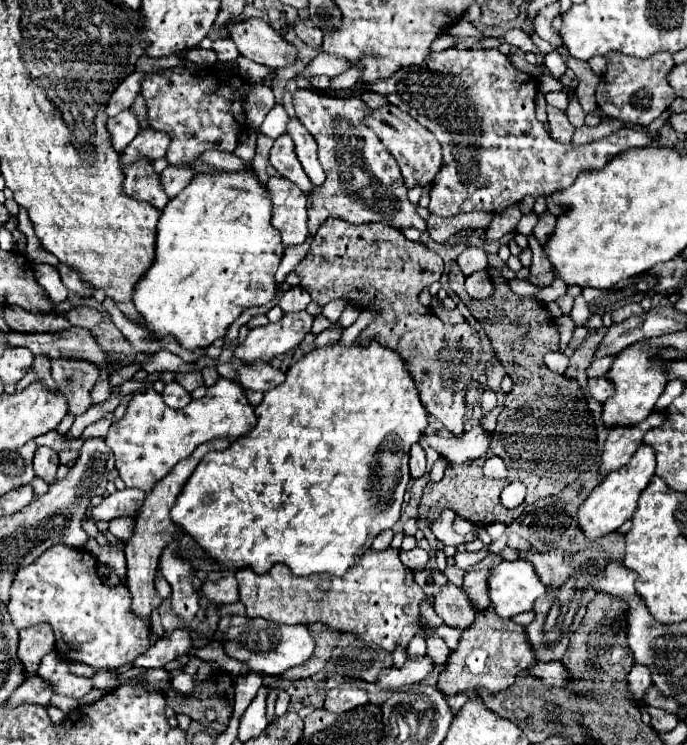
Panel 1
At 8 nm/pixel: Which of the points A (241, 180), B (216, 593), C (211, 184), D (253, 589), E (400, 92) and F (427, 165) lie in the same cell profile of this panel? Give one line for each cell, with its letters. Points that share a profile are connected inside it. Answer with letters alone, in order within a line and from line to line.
A C
B
D
E
F

